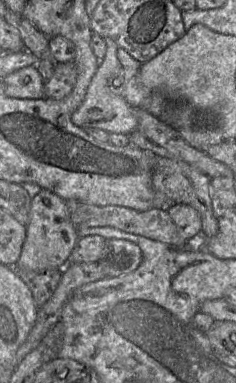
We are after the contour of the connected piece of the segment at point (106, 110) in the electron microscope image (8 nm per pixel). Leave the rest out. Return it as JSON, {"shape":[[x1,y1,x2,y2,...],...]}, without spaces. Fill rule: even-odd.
{"shape":[[103,38,106,42,106,54,99,62,99,67,94,74,86,92,84,101,72,114,71,120,83,129,102,129,108,133,120,133,129,135,138,126,138,120,132,108,123,97,111,91,111,82,120,74,123,69,117,58,118,46,111,38]]}

